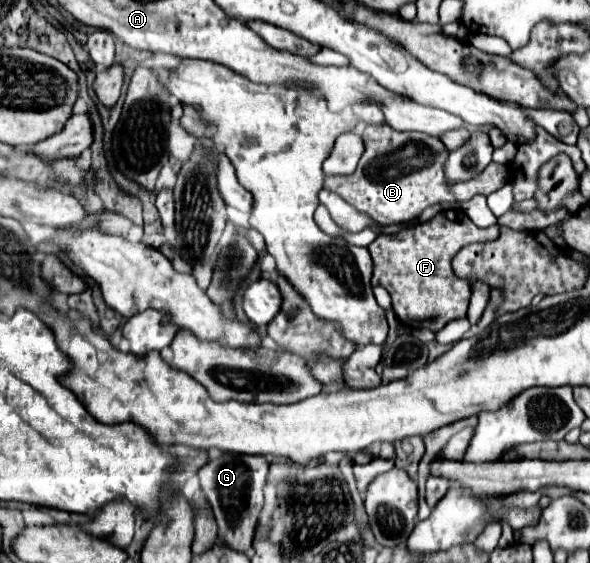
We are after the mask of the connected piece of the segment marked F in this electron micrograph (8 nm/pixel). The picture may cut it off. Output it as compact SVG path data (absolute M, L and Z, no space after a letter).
M443 210L429 222L417 224L415 228L405 228L397 234L387 234L387 236L377 236L367 248L373 258L373 286L383 286L393 302L393 310L399 318L399 322L407 328L427 328L431 332L439 332L443 326L447 326L451 320L459 320L467 316L467 306L469 306L469 282L465 278L455 276L451 268L453 256L467 244L475 242L491 242L499 236L499 226L489 226L489 228L477 228L469 216L463 210Z

